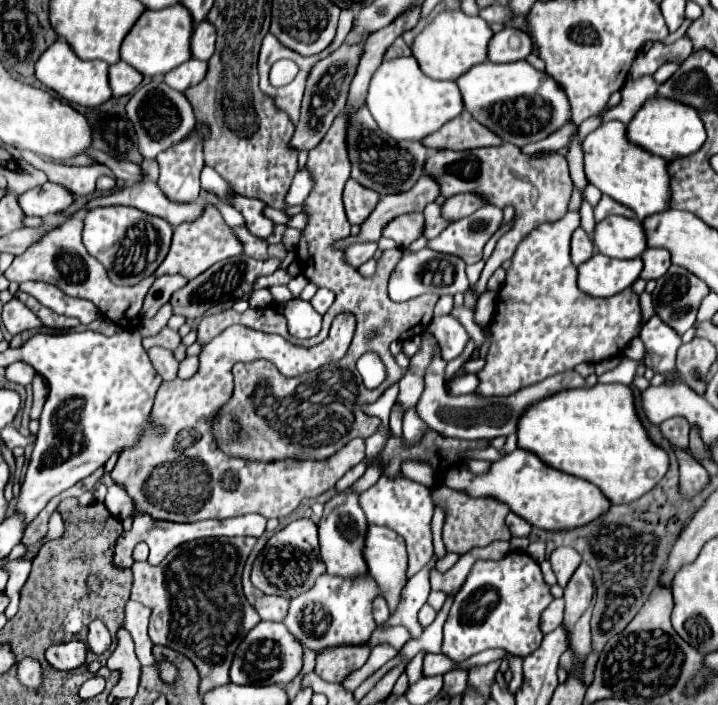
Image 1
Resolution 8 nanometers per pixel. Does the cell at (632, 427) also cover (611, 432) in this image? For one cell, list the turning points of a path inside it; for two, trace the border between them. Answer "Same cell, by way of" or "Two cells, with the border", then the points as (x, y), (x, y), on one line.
Same cell, by way of (627, 433)

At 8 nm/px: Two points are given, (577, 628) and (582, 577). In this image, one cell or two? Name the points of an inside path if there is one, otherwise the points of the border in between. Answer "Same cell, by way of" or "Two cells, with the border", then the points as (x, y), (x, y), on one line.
Same cell, by way of (571, 627), (579, 598)

